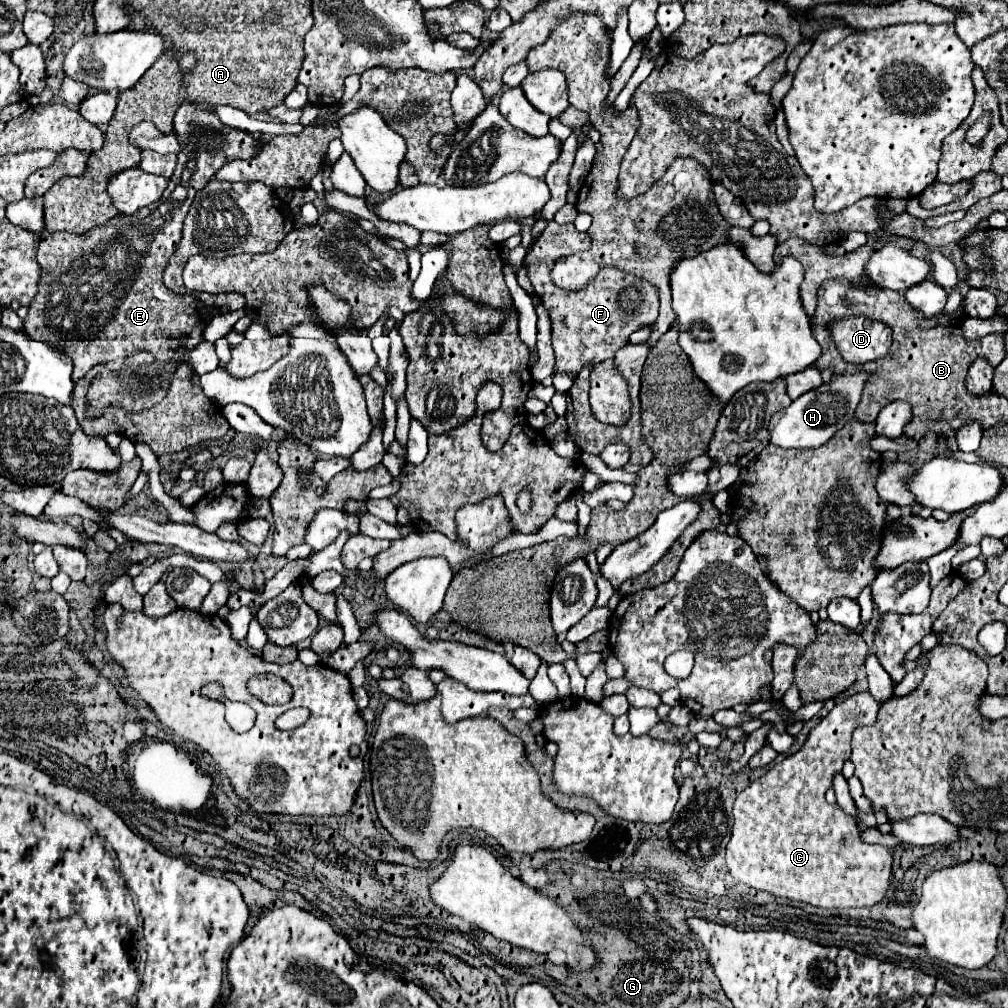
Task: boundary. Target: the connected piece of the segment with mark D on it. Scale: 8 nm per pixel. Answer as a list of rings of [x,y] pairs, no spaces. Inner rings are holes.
[[[844,316],[832,320],[828,330],[842,358],[854,364],[884,358],[892,344],[890,326],[866,316]]]

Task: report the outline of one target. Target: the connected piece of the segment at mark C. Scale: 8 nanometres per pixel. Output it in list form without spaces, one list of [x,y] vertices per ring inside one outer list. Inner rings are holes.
[[[870,692],[848,696],[822,718],[794,756],[774,764],[766,774],[756,778],[738,794],[732,810],[732,838],[726,846],[726,866],[736,882],[820,908],[862,908],[884,898],[892,878],[892,854],[886,846],[862,842],[856,822],[844,814],[838,804],[828,804],[824,800],[824,792],[832,786],[834,774],[840,772],[844,760],[850,758],[852,732],[856,726],[874,722],[878,708],[880,704],[870,696]]]

